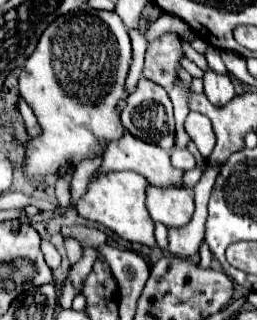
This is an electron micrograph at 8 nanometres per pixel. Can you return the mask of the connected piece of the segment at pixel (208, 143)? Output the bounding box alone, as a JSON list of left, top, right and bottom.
[185,113,215,159]

